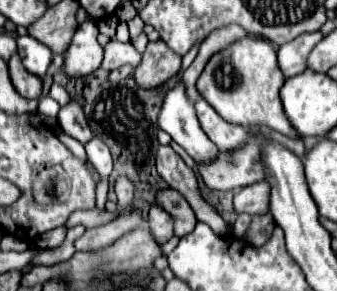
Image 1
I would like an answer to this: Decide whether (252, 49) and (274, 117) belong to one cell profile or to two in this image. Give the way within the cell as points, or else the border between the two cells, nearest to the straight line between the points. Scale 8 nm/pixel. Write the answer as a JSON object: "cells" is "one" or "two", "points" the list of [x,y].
{"cells":"one","points":[[250,84]]}

